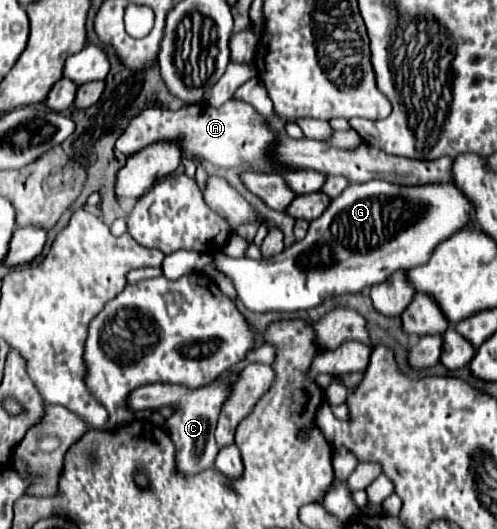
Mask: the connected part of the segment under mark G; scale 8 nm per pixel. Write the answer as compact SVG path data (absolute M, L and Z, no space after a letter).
M371 180L365 184L351 184L337 198L329 202L325 212L315 218L303 240L285 248L273 258L229 258L215 254L217 270L223 270L235 284L239 300L251 312L299 312L323 304L323 298L339 294L359 294L373 284L385 282L395 270L409 270L429 260L439 242L465 228L471 222L473 206L467 196L453 184L427 184L427 186L395 186L385 180Z

